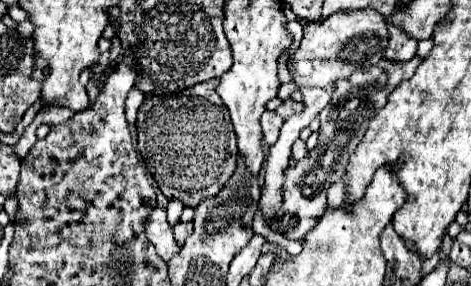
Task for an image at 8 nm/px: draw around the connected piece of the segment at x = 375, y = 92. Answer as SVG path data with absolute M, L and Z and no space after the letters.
M417 55L406 62L390 62L382 58L378 64L372 64L370 68L362 68L354 72L350 78L334 82L338 90L334 90L330 104L336 104L336 106L326 106L320 112L318 146L312 152L308 152L306 158L296 162L294 168L286 170L284 204L276 212L276 218L272 220L272 230L284 234L290 240L298 240L298 242L304 240L306 232L310 232L310 228L314 228L314 224L318 222L318 216L326 212L326 192L332 184L336 184L342 178L346 162L354 154L356 146L360 144L368 128L368 122L376 116L378 110L386 106L388 94L404 78L411 78L421 62L422 58Z

